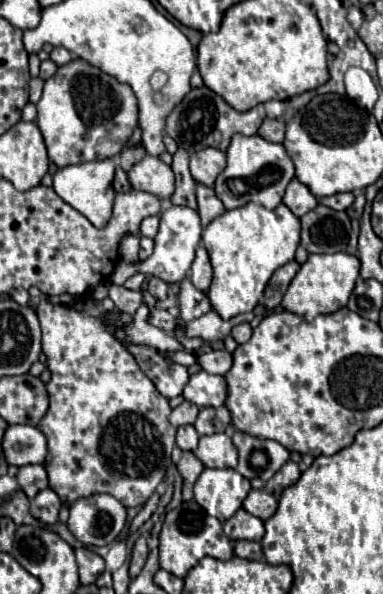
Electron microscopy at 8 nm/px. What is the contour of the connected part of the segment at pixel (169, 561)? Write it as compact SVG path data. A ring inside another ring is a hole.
M184 501L180 507L166 513L160 531L160 567L176 577L186 577L186 573L196 567L202 557L214 557L220 561L232 559L232 541L224 535L222 523L218 519L206 515L196 501Z

